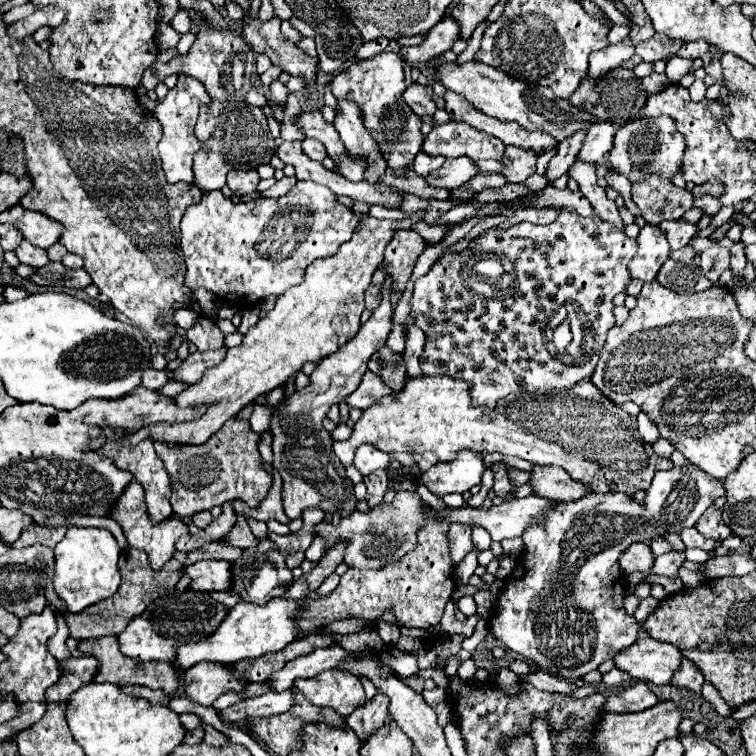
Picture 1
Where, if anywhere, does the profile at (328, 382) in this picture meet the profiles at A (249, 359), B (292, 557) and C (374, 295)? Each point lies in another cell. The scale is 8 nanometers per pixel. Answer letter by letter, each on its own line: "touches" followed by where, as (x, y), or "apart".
A: touches (341, 345)
B: touches (311, 507)
C: touches (380, 299)

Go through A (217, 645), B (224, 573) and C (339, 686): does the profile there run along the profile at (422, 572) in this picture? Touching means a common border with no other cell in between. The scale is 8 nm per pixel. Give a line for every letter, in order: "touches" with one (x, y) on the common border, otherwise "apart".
A: touches (294, 620)
B: apart
C: apart

